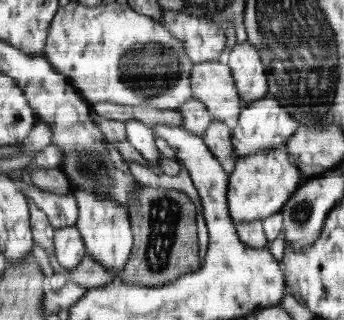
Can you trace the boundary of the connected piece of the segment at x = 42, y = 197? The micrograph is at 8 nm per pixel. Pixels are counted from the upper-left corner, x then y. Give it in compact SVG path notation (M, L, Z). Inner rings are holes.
M23 180L19 182L19 188L25 195L31 197L33 200L31 204L43 209L53 229L76 226L80 216L80 207L75 195L57 195L51 192L43 192L39 187L30 186Z

